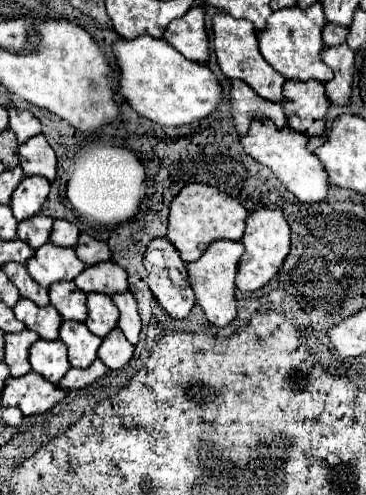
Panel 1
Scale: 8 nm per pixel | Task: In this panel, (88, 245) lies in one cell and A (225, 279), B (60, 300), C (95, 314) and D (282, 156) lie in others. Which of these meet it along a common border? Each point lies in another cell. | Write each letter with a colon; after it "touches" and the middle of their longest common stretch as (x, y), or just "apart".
A: apart
B: apart
C: apart
D: apart

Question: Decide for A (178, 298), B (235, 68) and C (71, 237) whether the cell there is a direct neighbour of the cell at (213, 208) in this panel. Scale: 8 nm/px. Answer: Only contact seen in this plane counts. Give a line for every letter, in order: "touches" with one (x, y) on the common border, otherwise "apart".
A: touches (176, 249)
B: apart
C: apart

